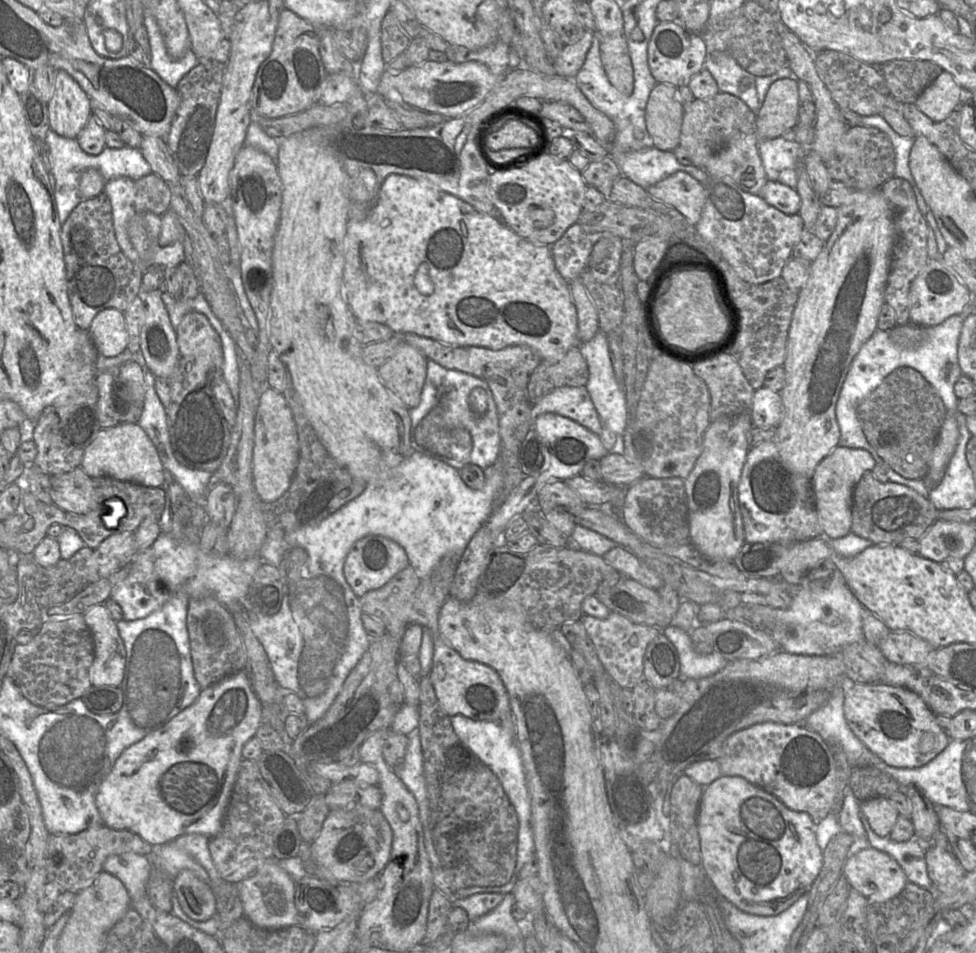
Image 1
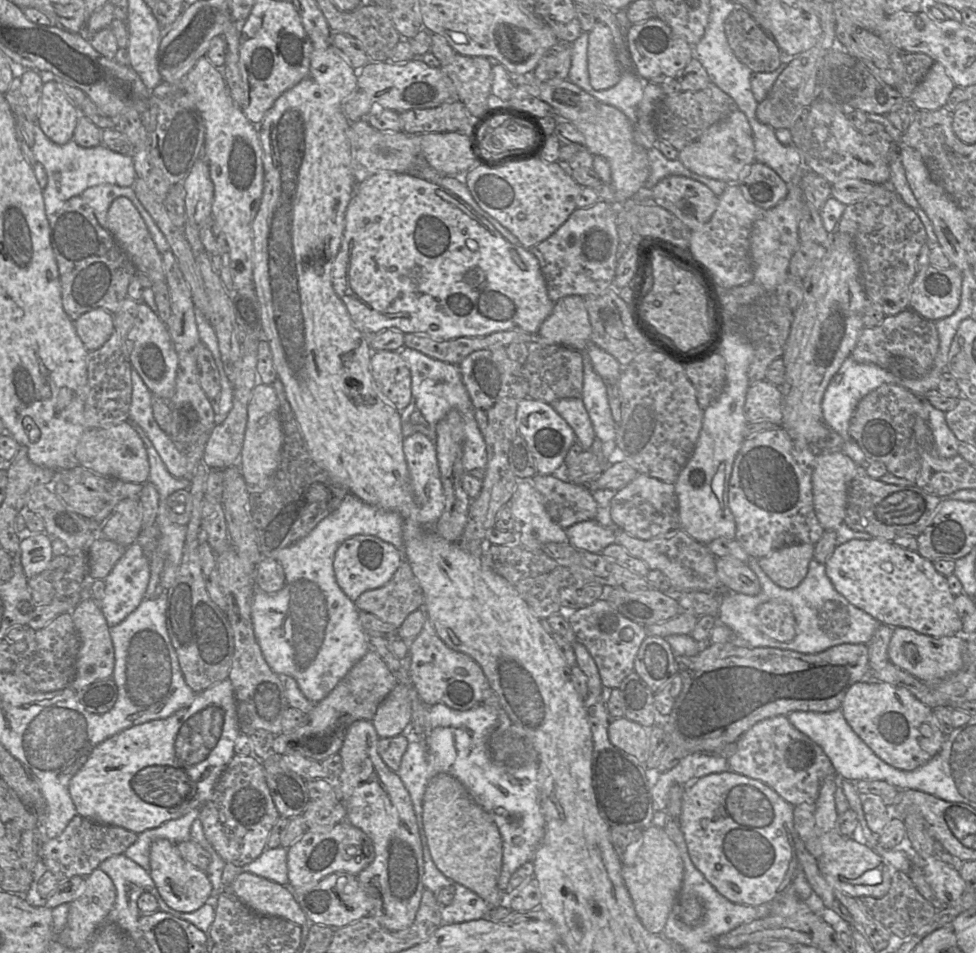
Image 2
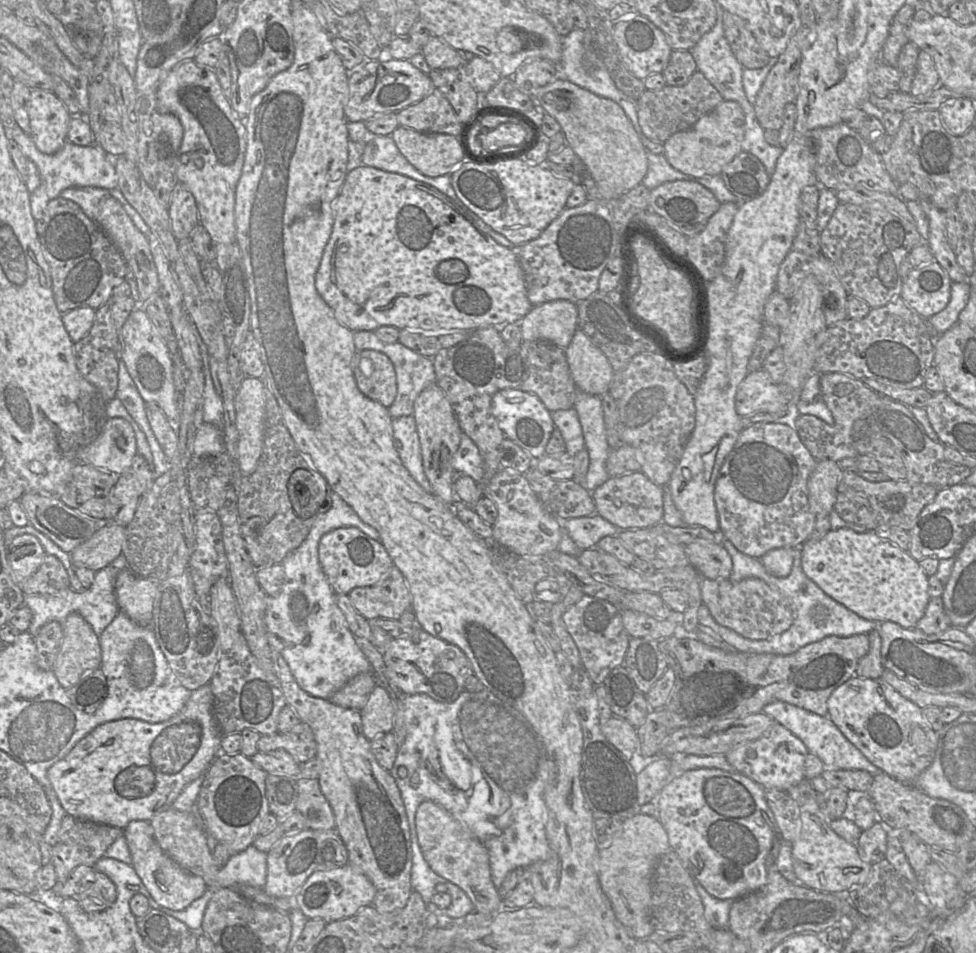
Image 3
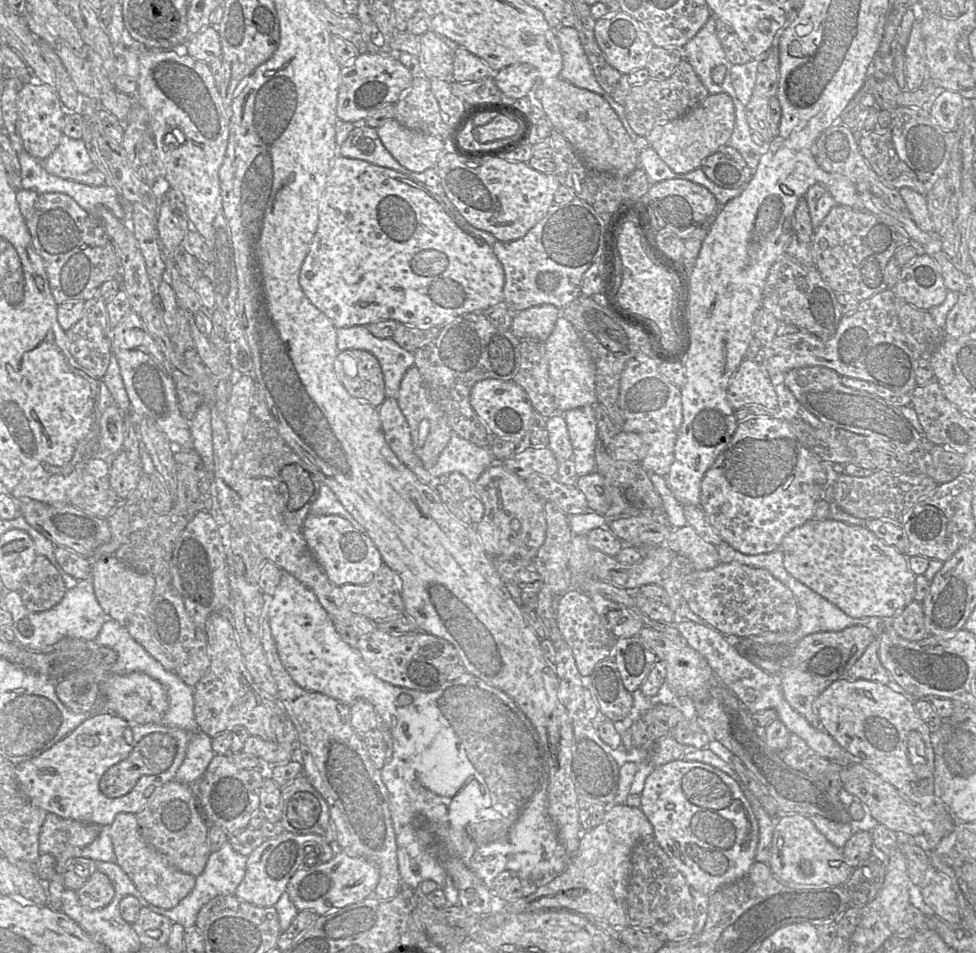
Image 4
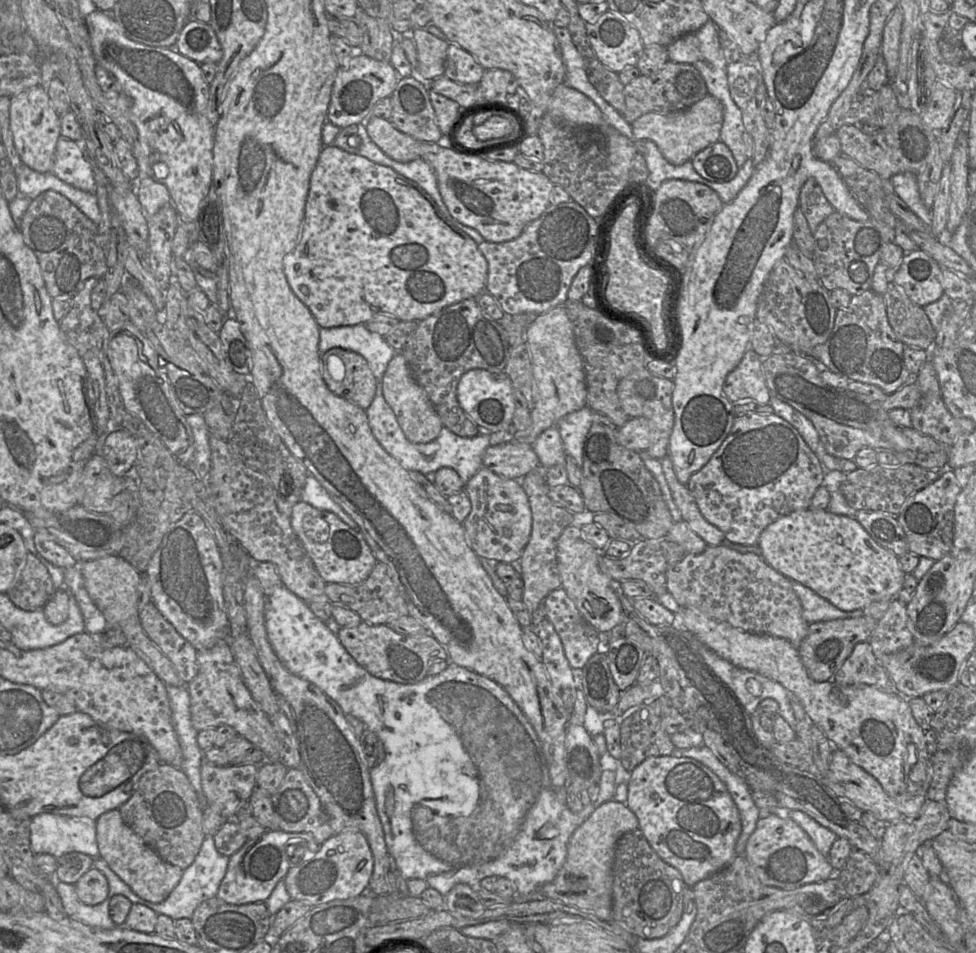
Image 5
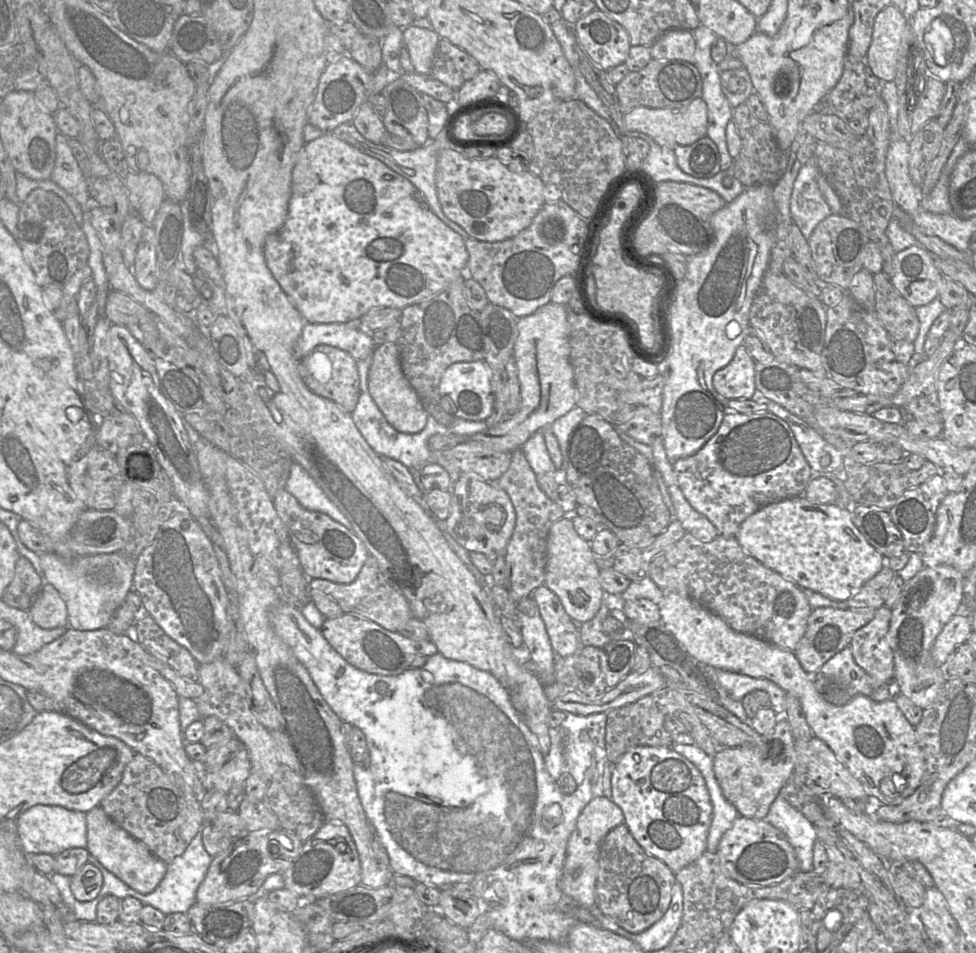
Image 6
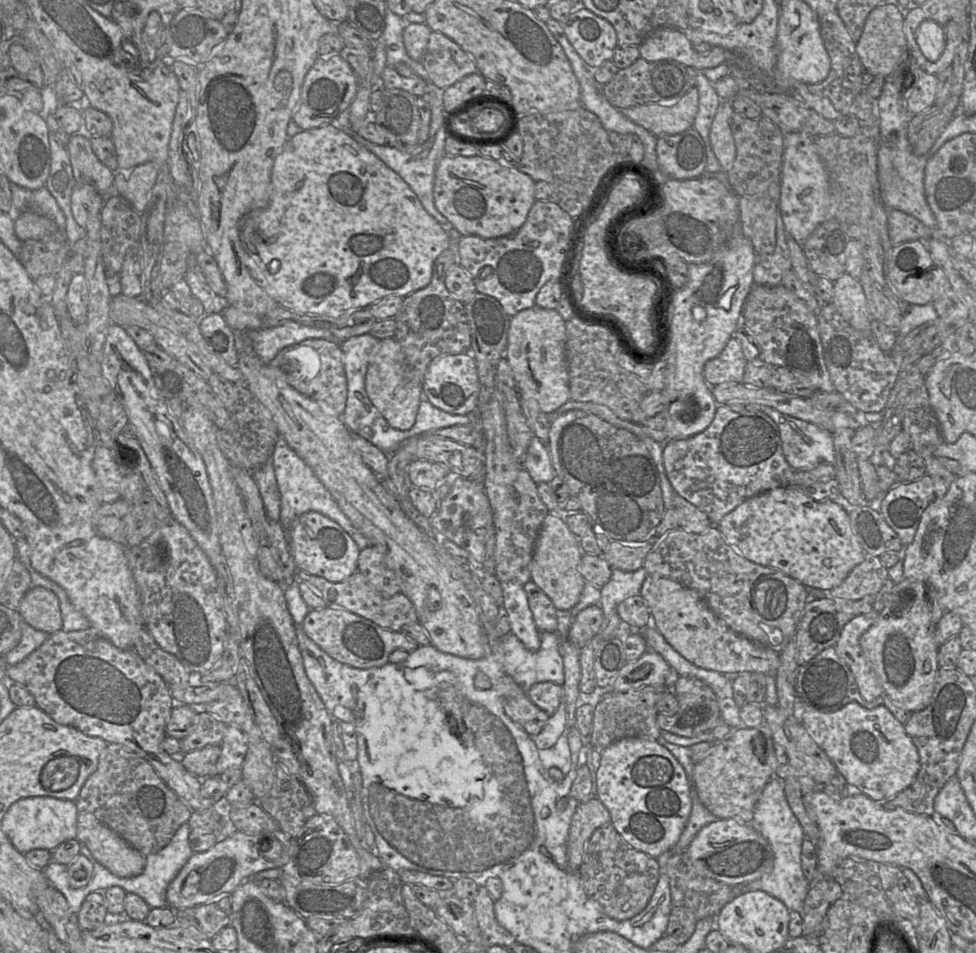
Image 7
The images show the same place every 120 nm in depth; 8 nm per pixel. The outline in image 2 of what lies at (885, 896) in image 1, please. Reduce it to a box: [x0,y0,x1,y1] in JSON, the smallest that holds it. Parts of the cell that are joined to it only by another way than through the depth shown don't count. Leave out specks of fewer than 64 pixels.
[814,775,895,898]

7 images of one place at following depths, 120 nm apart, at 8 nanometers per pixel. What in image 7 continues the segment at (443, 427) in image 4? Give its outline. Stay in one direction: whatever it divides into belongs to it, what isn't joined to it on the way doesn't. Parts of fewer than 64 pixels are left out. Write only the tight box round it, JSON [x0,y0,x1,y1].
[364,338,423,430]

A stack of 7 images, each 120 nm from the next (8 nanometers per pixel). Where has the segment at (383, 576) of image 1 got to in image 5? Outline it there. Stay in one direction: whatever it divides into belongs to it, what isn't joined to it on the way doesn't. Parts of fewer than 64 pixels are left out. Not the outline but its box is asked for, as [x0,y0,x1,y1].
[290,502,377,585]

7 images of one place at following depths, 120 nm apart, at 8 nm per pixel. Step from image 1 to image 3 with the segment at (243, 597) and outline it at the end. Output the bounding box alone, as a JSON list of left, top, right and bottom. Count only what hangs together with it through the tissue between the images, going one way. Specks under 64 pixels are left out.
[24,555,127,637]

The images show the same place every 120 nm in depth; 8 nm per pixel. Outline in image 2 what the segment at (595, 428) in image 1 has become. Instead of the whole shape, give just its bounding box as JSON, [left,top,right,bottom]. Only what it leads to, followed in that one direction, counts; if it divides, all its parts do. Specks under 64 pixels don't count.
[550,398,596,450]

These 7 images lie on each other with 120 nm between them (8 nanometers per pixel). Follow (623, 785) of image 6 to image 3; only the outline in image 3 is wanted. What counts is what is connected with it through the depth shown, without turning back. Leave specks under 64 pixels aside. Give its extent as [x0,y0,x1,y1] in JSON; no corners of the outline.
[656,768,779,900]

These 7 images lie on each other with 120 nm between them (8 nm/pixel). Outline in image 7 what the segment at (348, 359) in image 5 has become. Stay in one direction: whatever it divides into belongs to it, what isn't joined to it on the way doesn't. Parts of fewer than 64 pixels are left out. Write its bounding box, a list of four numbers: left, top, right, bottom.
[285,339,347,416]

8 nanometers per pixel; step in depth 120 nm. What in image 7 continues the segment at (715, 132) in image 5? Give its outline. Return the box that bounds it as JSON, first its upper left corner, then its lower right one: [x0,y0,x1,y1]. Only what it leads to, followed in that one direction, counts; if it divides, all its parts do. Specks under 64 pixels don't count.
[621,87,698,137]

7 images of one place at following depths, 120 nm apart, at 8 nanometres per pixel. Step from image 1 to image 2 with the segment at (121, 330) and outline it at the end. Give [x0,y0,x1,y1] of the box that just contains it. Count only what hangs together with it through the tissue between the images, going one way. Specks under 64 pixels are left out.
[74,308,114,351]

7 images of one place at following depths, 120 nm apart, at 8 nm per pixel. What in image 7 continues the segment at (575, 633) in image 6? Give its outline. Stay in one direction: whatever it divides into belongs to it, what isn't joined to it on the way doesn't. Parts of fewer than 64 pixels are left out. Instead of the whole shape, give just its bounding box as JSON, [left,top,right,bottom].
[523,581,557,632]

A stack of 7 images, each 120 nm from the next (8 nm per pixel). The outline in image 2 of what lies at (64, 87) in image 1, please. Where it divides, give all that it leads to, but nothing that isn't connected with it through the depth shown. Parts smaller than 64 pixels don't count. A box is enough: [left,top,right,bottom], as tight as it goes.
[36,83,80,145]

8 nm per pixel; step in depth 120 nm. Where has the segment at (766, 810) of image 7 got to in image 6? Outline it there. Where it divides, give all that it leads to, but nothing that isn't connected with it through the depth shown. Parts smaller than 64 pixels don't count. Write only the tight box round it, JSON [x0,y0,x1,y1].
[764,795,818,872]

